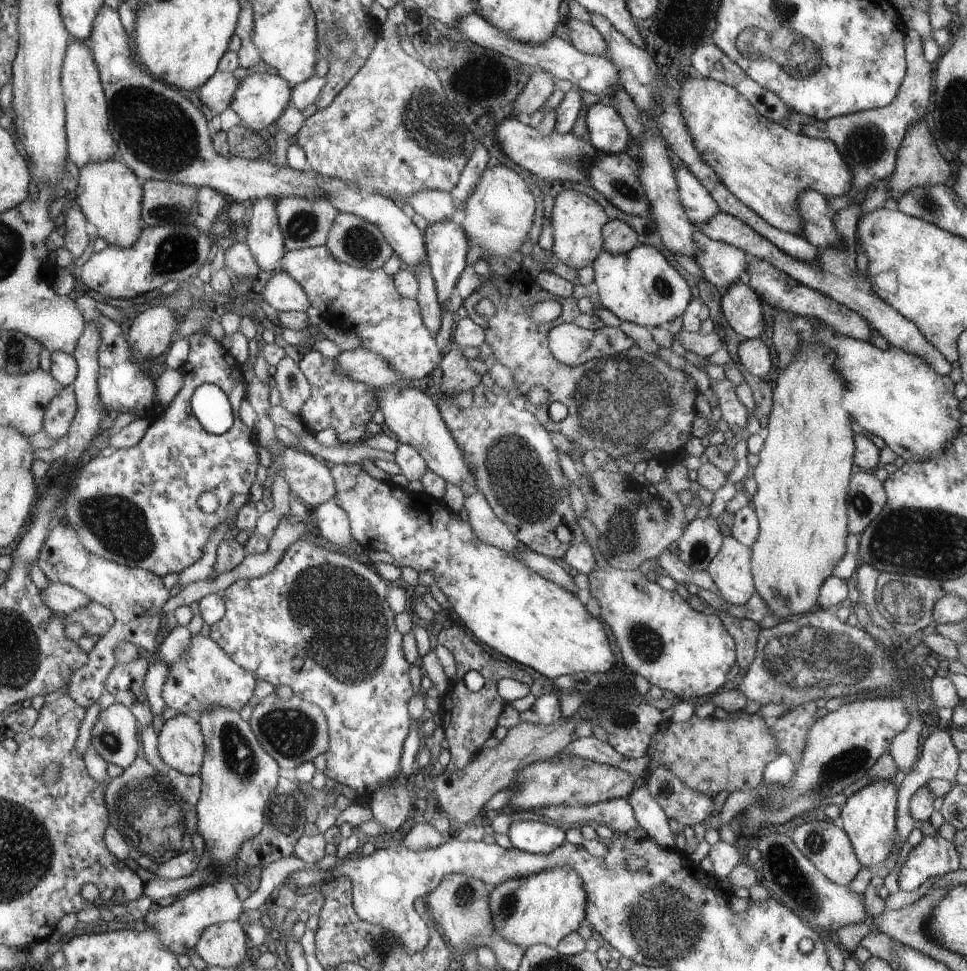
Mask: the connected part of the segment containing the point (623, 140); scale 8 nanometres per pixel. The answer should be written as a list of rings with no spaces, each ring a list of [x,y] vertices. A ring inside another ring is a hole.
[[[605,101],[593,104],[587,110],[586,126],[593,147],[606,154],[621,153],[632,140],[619,112]]]

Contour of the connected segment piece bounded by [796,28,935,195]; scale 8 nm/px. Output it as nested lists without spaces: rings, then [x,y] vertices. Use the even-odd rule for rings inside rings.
[[[905,28],[905,46],[906,46],[906,59],[907,59],[907,72],[906,78],[904,78],[903,84],[899,90],[899,94],[890,105],[879,108],[879,109],[866,109],[847,115],[840,115],[832,117],[826,120],[818,120],[804,124],[800,128],[797,127],[796,132],[800,132],[802,135],[808,135],[809,137],[820,137],[828,139],[835,143],[839,149],[839,153],[842,158],[846,160],[847,165],[851,170],[853,176],[854,187],[851,188],[850,192],[846,195],[855,195],[858,192],[868,191],[872,182],[883,178],[889,178],[894,172],[894,166],[897,163],[897,152],[902,144],[903,138],[905,137],[906,131],[909,126],[913,126],[916,123],[924,120],[924,114],[926,114],[926,106],[930,104],[932,100],[932,92],[934,92],[934,84],[932,84],[932,78],[934,78],[935,72],[932,68],[932,63],[928,62],[923,55],[922,40],[920,35]]]

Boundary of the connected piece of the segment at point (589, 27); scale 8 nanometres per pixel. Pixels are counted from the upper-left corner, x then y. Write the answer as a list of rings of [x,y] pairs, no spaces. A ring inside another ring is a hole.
[[[571,16],[568,17],[567,25],[569,30],[568,38],[570,38],[572,46],[580,52],[602,55],[606,50],[605,40],[594,25]]]

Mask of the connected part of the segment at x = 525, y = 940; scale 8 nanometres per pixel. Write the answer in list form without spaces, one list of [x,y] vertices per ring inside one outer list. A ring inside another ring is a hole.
[[[554,869],[532,877],[504,881],[490,892],[493,930],[524,950],[532,945],[555,949],[564,937],[576,932],[587,918],[587,891],[583,879],[572,869]]]

